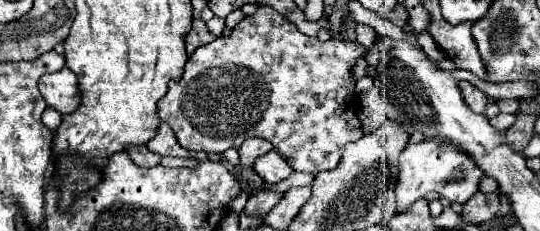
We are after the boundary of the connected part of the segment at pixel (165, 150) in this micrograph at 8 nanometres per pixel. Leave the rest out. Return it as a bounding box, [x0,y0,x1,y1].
[147,123,207,161]

